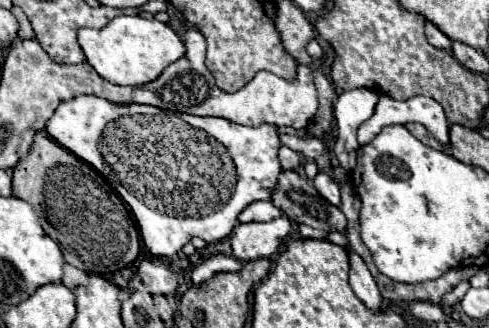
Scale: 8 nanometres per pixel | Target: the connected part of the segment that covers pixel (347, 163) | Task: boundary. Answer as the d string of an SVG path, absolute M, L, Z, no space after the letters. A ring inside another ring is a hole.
M355 88L349 92L341 92L333 114L337 120L337 142L335 142L335 156L339 164L349 172L355 168L355 152L359 148L357 142L357 128L373 116L375 104L379 100L379 94L367 88Z

